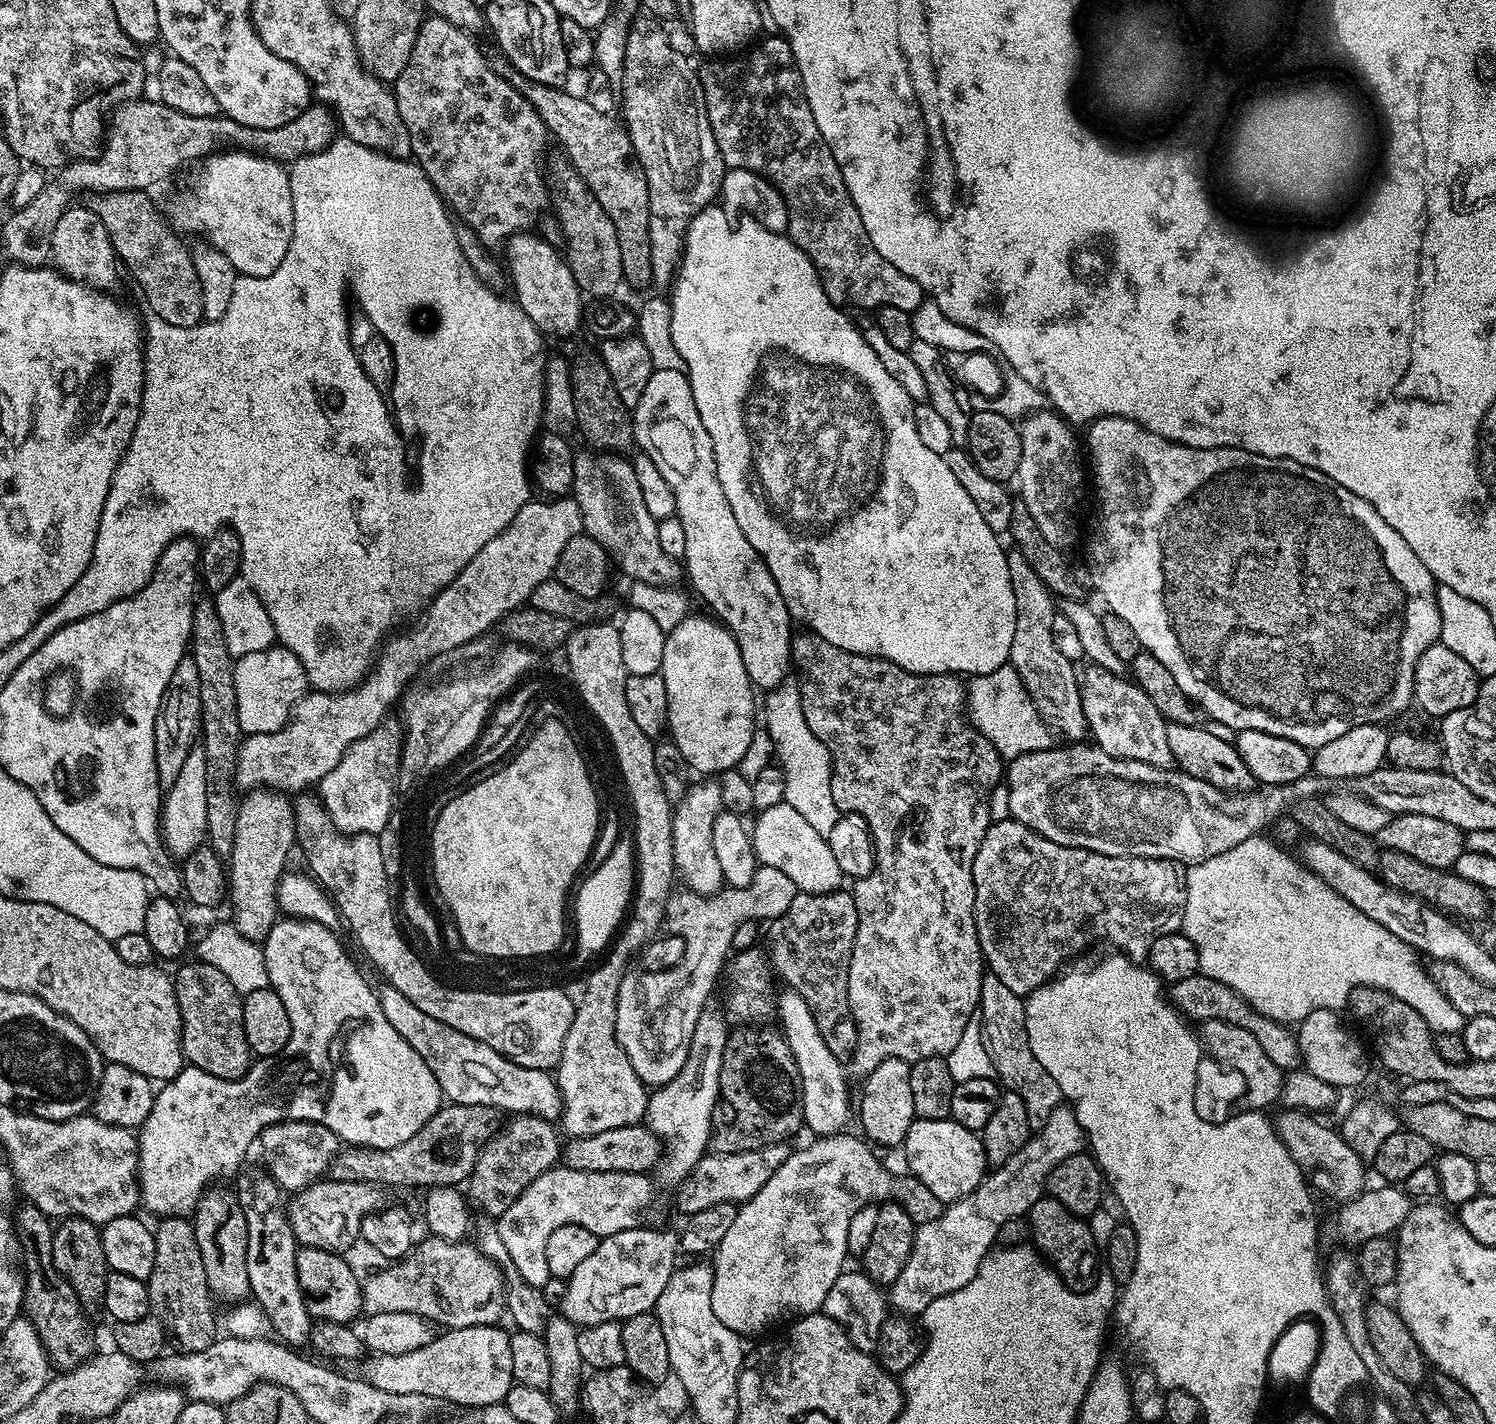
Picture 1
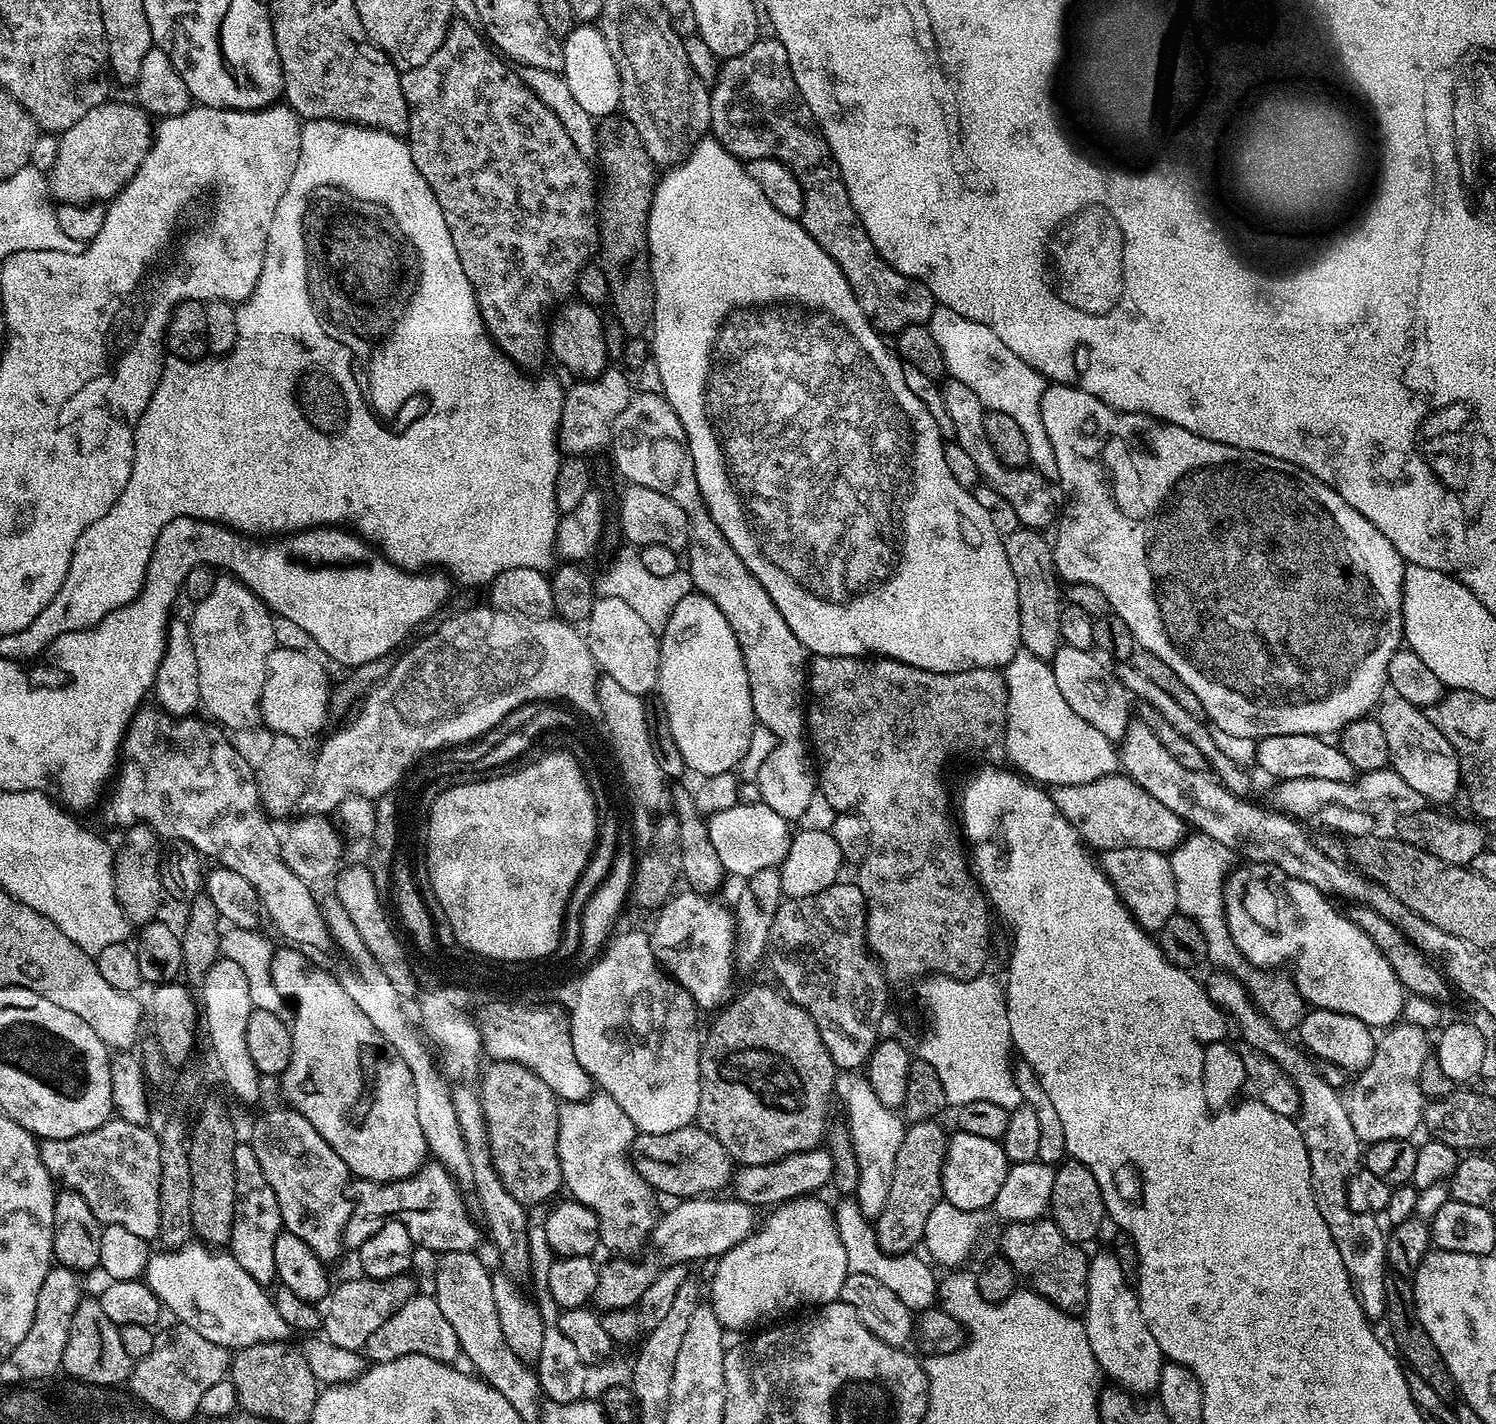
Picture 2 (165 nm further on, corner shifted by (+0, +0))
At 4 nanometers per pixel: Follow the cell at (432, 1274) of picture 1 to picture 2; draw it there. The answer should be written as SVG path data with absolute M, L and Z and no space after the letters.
M411 1275L396 1276L393 1280L344 1280L333 1287L322 1301L322 1336L334 1346L342 1346L342 1350L360 1352L364 1343L417 1291Z

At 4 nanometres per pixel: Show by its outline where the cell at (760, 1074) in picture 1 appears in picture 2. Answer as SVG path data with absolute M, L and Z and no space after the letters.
M756 984L753 988L746 989L741 996L733 995L715 1013L716 1021L713 1022L712 1029L706 1032L700 1046L700 1097L698 1098L696 1120L699 1127L714 1134L714 1138L718 1138L718 1142L722 1142L725 1150L732 1155L733 1161L740 1166L774 1162L792 1152L805 1152L811 1148L819 1148L826 1140L824 1131L828 1128L828 1091L836 1084L838 1069L822 1042L822 1034L818 1034L818 1026L814 1026L814 1018L810 1018L810 1014L805 1008L788 999L787 995L779 987L777 988L767 988L764 984Z

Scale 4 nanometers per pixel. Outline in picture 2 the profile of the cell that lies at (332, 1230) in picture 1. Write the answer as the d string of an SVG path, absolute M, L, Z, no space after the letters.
M425 1162L413 1176L408 1176L405 1180L391 1180L388 1184L379 1184L377 1180L353 1179L348 1185L352 1209L344 1227L345 1245L352 1250L362 1247L372 1237L372 1220L402 1217L406 1230L410 1230L412 1235L413 1245L420 1247L421 1244L433 1254L476 1252L479 1249L482 1228L480 1230L472 1221L460 1188L458 1181L441 1164L435 1162Z

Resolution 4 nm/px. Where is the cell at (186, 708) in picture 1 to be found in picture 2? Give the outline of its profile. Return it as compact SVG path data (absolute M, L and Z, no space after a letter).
M131 825L124 842L114 854L115 894L129 923L143 926L157 919L160 900L164 895L164 846L161 837L145 825Z

